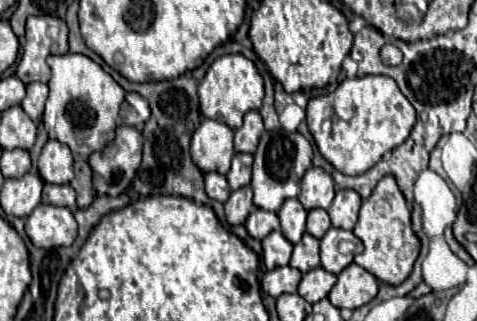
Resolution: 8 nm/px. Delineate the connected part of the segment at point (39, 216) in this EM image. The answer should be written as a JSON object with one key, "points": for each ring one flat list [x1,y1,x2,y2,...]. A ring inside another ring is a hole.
{"points":[[40,203,26,217,26,235,36,247,44,249,72,245,76,239,76,219,66,207]]}

